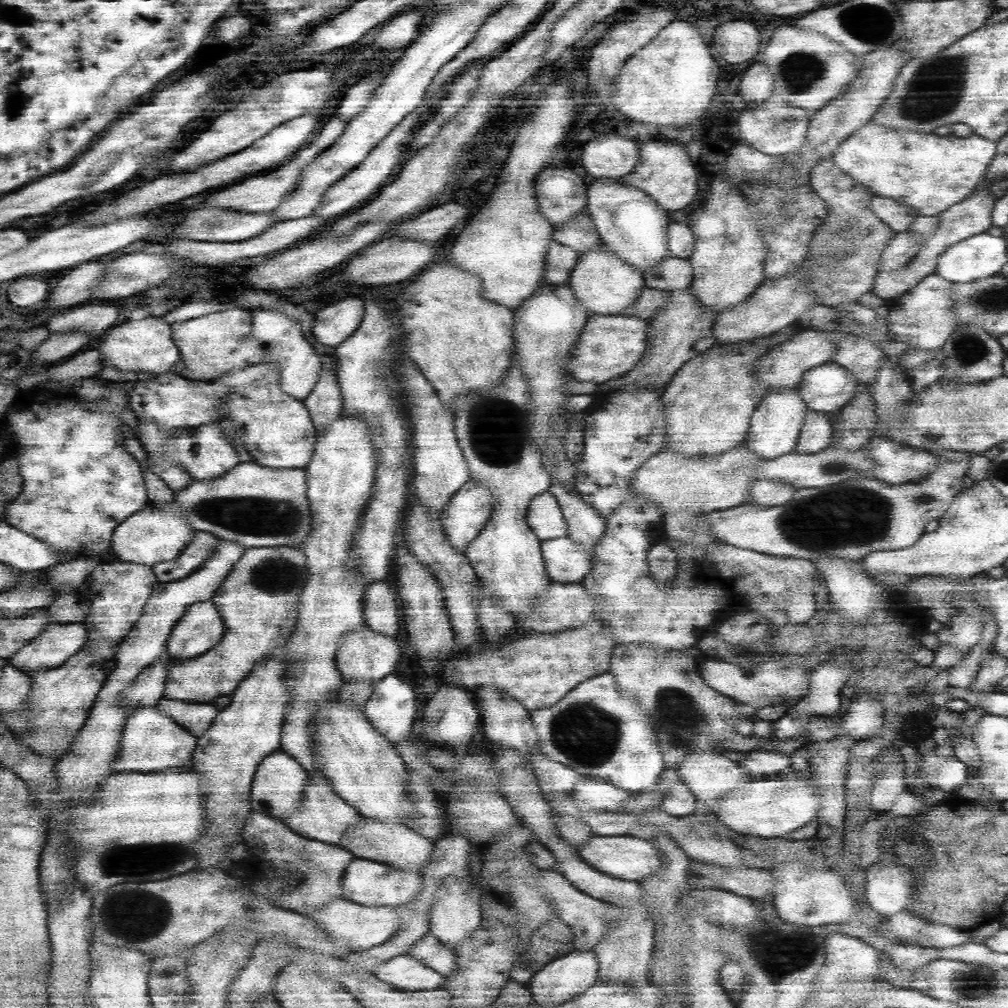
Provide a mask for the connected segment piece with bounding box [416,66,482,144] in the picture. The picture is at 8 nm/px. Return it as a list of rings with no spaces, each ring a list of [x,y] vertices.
[[[482,66],[472,68],[470,72],[466,72],[460,80],[456,80],[456,82],[450,86],[450,94],[448,94],[448,98],[444,100],[444,104],[442,104],[442,108],[440,108],[440,114],[436,114],[434,122],[430,122],[428,126],[420,128],[420,134],[416,136],[416,142],[418,142],[418,144],[430,144],[430,140],[438,134],[438,130],[442,128],[442,124],[450,122],[450,118],[452,118],[456,112],[460,112],[460,108],[462,108],[464,104],[468,104],[466,100],[472,96],[470,92],[474,92],[474,88],[478,86],[480,70],[482,70]]]

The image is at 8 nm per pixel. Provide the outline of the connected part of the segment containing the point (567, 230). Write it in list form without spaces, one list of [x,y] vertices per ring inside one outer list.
[[[582,212],[578,218],[574,218],[566,224],[556,226],[554,228],[554,242],[560,242],[564,246],[572,246],[580,254],[602,248],[602,238],[596,230],[596,224],[586,212]]]

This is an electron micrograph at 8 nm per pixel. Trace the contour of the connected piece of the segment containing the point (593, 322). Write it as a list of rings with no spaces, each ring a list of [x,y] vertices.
[[[590,316],[584,332],[578,340],[578,348],[568,362],[568,376],[576,382],[606,382],[610,378],[622,378],[644,358],[648,348],[650,320],[636,316]]]

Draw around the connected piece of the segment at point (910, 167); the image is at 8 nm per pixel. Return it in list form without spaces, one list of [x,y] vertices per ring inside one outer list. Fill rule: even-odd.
[[[868,122],[862,126],[854,136],[844,140],[840,148],[836,150],[832,162],[848,176],[870,188],[874,196],[886,196],[894,198],[900,204],[916,208],[918,216],[940,216],[944,210],[952,208],[954,204],[966,200],[976,192],[978,184],[984,178],[984,172],[990,168],[992,160],[996,158],[996,142],[988,140],[984,136],[968,136],[960,138],[954,134],[948,136],[936,136],[936,134],[924,134],[924,132],[910,132],[910,130],[890,130],[880,124]]]

